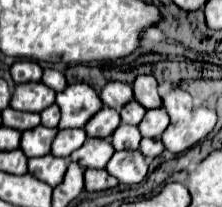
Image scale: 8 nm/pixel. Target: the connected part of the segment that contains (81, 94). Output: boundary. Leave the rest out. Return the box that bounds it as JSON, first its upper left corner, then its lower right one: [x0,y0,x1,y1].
[57,82,103,128]

